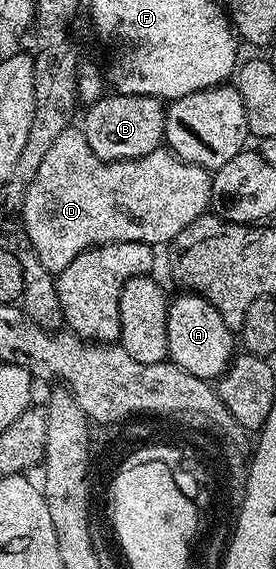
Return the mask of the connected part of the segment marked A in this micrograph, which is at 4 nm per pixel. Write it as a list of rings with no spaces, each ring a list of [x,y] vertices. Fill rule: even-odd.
[[[179,292],[179,295],[170,299],[167,307],[167,335],[169,336],[169,348],[167,356],[185,372],[189,372],[198,378],[218,380],[227,367],[237,350],[237,342],[233,337],[232,327],[225,324],[221,312],[209,304],[200,294]]]

